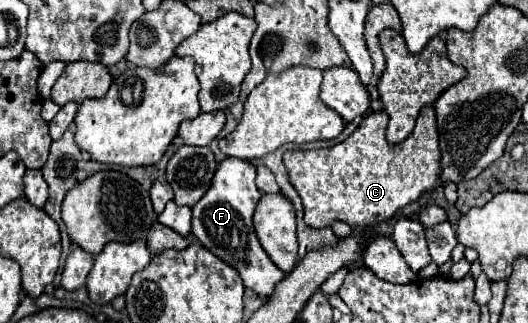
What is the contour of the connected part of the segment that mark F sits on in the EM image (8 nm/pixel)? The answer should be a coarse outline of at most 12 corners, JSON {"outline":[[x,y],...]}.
{"outline":[[225,158],[193,206],[195,238],[263,298],[285,278],[253,230],[251,162]]}

